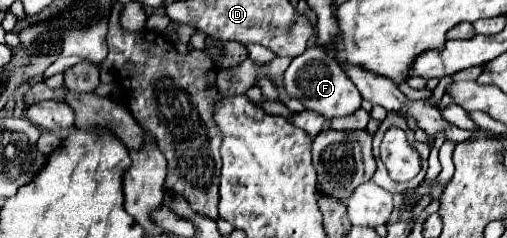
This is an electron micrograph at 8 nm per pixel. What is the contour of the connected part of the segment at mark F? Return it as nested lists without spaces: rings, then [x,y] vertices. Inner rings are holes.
[[[315,45],[307,49],[303,55],[295,57],[285,71],[285,91],[291,97],[297,97],[301,103],[305,103],[307,109],[325,115],[327,119],[335,117],[347,117],[355,113],[361,107],[361,95],[355,91],[355,85],[351,79],[347,79],[347,73],[341,71],[339,63],[333,59],[333,55],[327,53],[327,49]]]

